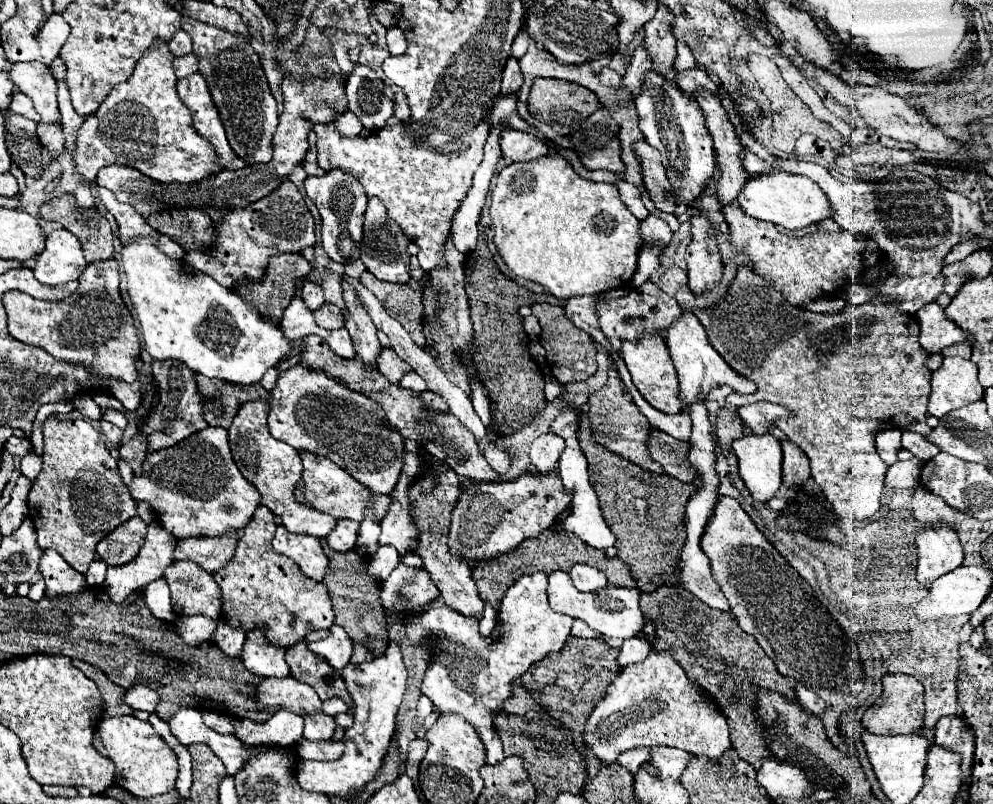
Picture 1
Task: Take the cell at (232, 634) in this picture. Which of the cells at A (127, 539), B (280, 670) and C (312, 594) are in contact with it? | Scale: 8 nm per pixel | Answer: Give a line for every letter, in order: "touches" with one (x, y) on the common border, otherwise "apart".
A: apart
B: touches (242, 647)
C: touches (232, 626)

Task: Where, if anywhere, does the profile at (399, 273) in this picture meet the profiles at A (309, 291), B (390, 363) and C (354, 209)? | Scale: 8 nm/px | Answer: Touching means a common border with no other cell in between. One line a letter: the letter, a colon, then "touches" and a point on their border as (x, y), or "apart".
A: apart
B: apart
C: touches (362, 227)

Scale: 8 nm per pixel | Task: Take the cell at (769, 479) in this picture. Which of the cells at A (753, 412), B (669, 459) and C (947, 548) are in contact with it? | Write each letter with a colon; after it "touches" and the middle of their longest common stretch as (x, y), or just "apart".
A: touches (760, 434)
B: apart
C: apart

